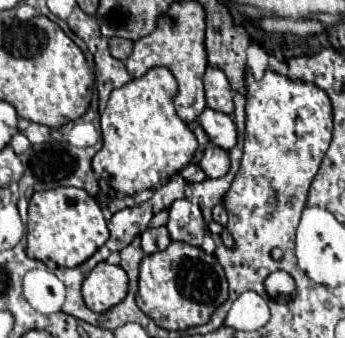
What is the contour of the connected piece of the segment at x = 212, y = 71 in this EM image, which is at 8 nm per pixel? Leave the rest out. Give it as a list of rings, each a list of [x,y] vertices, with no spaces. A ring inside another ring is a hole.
[[[208,66],[204,74],[204,88],[206,88],[206,106],[224,114],[234,114],[234,102],[232,102],[232,90],[230,84],[218,68]]]

